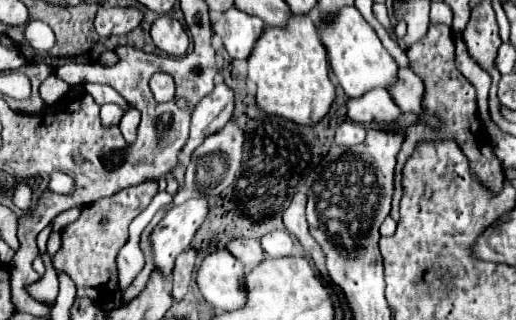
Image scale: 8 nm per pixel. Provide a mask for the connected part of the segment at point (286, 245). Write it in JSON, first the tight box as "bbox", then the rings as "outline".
{"bbox":[260,231,294,257],"outline":[[[272,231],[264,235],[260,243],[268,257],[286,257],[294,251],[294,241],[286,231]]]}

